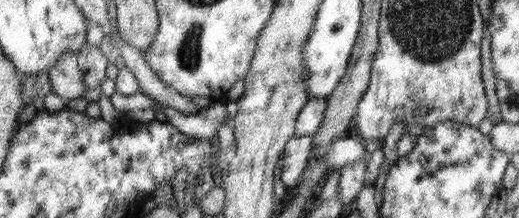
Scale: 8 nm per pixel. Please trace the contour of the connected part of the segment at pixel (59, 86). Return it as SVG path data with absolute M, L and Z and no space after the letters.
M73 53L60 56L58 62L54 62L47 71L47 76L52 84L51 92L65 99L66 103L82 97L87 90Z

